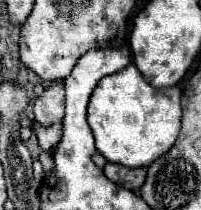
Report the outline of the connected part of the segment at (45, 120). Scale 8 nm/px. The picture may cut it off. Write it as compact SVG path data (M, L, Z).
M52 84L44 90L42 96L36 98L34 106L34 120L42 126L52 126L54 122L62 122L64 118L64 86Z

